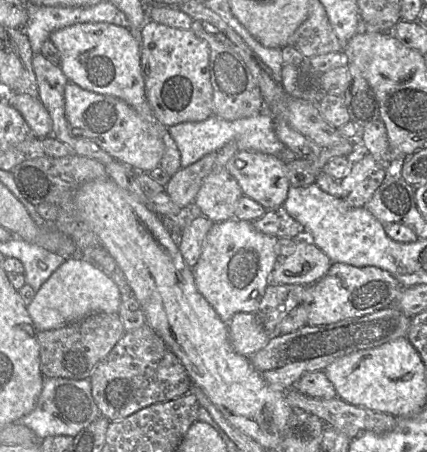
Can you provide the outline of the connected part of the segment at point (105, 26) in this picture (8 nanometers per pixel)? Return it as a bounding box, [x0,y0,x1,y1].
[50,22,181,175]

